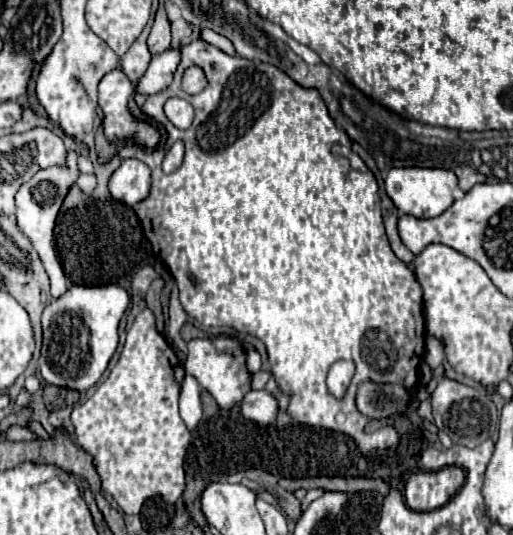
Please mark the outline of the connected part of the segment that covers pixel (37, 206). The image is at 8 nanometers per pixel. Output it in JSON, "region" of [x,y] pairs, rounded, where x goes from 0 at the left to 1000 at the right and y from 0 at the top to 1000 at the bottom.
{"region":[[[136,280],[129,288],[129,303],[121,310],[97,310],[97,314],[78,318],[58,340],[43,344],[43,351],[31,363],[35,426],[62,452],[62,460],[70,464],[70,471],[74,471],[86,501],[90,501],[90,512],[94,512],[97,531],[101,531],[101,557],[121,553],[133,538],[133,523],[129,523],[129,516],[121,508],[121,497],[117,497],[117,490],[109,482],[109,471],[105,471],[105,422],[109,422],[109,407],[113,407],[117,385],[121,385],[133,355],[148,344],[152,329],[156,329],[152,292],[156,288],[148,280]]]}

